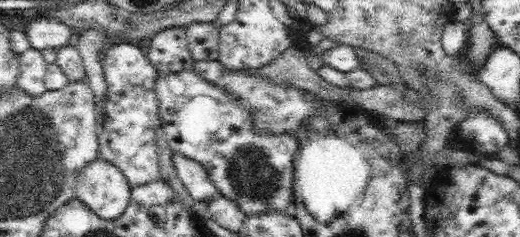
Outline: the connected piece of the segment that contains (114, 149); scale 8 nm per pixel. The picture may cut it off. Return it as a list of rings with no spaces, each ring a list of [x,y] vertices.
[[[133,42],[112,45],[105,50],[102,64],[106,70],[107,89],[102,108],[104,128],[98,134],[99,157],[116,165],[132,189],[162,179],[156,151],[156,128],[161,126],[159,100],[155,91],[157,69],[147,54]]]

